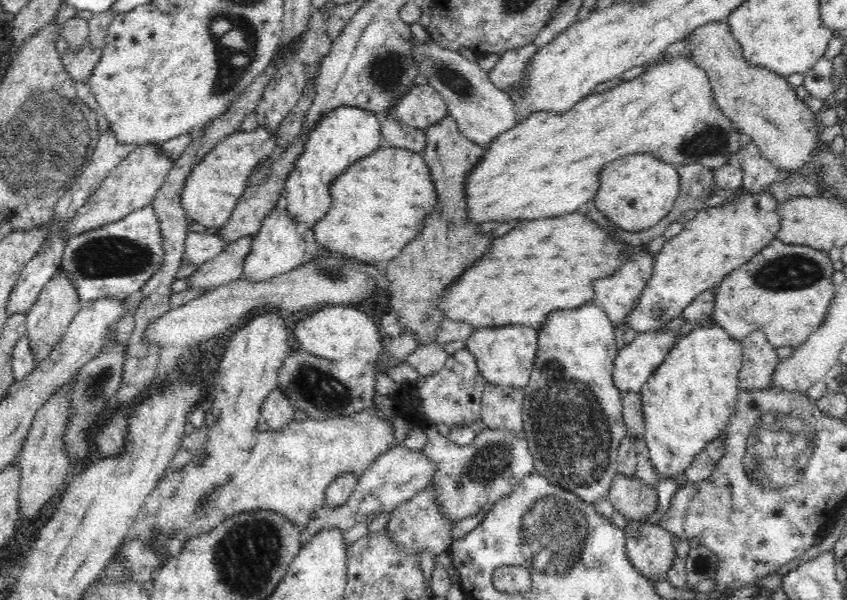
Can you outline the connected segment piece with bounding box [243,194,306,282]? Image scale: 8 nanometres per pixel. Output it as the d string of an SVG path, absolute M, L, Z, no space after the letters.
M280 195L273 211L270 211L263 220L260 230L257 230L252 239L251 249L245 258L243 273L250 281L260 282L272 280L274 277L288 274L304 264L304 252L306 252L306 242L300 232L296 221L288 213L288 201L286 195Z

